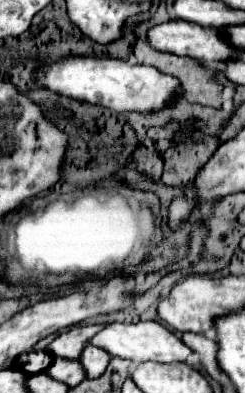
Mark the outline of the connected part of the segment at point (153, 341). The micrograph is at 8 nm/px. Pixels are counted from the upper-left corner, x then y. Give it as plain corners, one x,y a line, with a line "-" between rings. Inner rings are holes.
145,321
145,323
131,323
131,325
111,323
101,333
97,333
89,343
105,349
107,353
111,353
115,357
129,359
133,363
145,363
145,361
175,363
175,361
187,361
187,357
191,355
189,347
159,321

